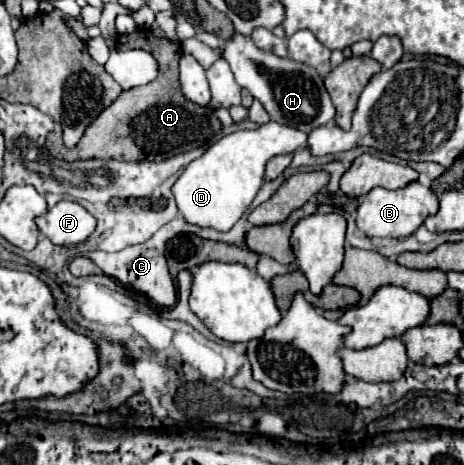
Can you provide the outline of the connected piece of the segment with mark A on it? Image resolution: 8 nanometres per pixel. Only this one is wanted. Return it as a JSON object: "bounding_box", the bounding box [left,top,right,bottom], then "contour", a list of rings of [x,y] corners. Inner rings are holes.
{"bounding_box":[65,28,221,162],"contour":[[[137,28],[133,34],[119,36],[117,48],[119,50],[139,48],[139,50],[151,52],[151,56],[159,64],[159,74],[153,82],[145,86],[137,86],[121,92],[121,96],[91,122],[81,142],[67,152],[65,160],[117,158],[127,162],[137,162],[137,160],[161,162],[179,152],[207,146],[213,140],[213,136],[221,130],[221,122],[215,118],[211,110],[189,102],[181,94],[179,78],[177,78],[181,48],[167,38],[157,38],[149,28]]]}

